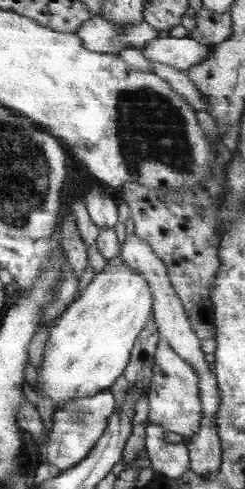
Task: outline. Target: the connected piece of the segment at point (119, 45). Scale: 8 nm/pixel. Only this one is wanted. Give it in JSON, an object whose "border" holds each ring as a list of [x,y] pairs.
{"border":[[[102,16],[87,20],[77,32],[88,50],[117,54],[123,48],[142,51],[144,45],[158,36],[159,29],[145,20],[133,26],[117,26]]]}

